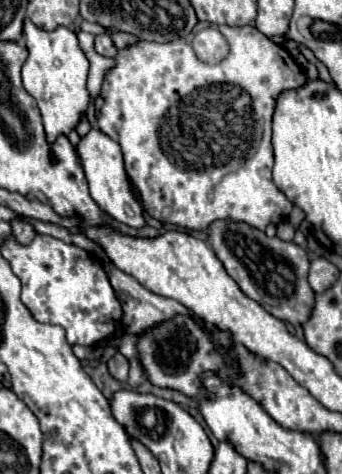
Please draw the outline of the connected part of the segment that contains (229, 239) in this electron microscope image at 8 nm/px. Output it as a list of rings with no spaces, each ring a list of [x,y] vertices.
[[[235,220],[211,222],[207,230],[207,244],[213,248],[225,272],[237,282],[241,292],[261,304],[271,316],[291,322],[291,326],[301,326],[311,318],[315,292],[307,282],[309,256],[301,246],[277,236],[269,238],[263,230]]]

